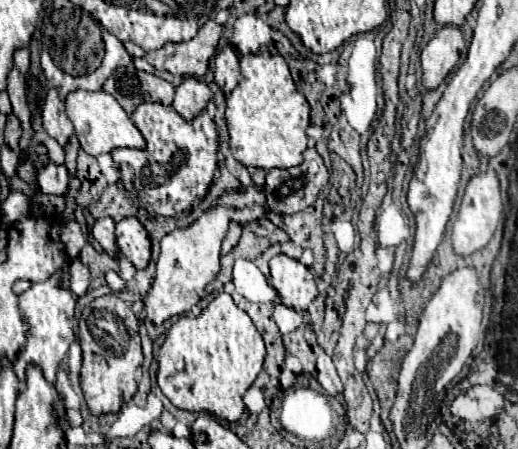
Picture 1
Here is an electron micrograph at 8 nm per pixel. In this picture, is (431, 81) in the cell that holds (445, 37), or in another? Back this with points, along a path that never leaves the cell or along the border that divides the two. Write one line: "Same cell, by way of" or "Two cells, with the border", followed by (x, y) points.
Same cell, by way of (438, 59)

